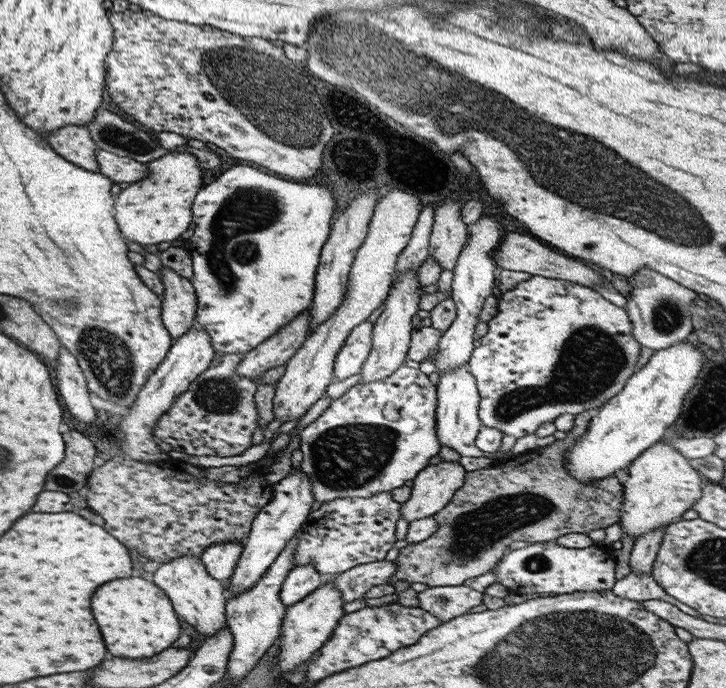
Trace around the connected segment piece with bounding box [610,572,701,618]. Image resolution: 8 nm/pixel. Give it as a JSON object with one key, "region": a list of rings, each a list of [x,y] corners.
{"region":[[[629,572],[622,578],[615,580],[610,590],[615,596],[619,596],[619,598],[627,598],[627,600],[635,600],[635,602],[642,602],[644,600],[664,600],[676,606],[681,612],[693,616],[693,618],[701,618],[701,615],[697,613],[697,611],[681,604],[681,602],[665,593],[661,586],[657,586],[651,573],[647,574],[647,576],[645,576],[645,574],[639,576],[639,574]]]}

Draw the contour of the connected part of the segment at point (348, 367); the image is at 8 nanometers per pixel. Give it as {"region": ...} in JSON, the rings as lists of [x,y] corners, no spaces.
{"region":[[[365,320],[349,331],[341,349],[335,355],[332,365],[334,381],[342,381],[358,374],[371,348],[373,324]]]}

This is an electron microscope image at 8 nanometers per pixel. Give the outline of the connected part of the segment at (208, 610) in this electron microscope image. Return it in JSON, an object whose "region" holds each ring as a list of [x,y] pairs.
{"region":[[[185,554],[161,564],[155,570],[155,578],[151,578],[151,582],[155,582],[155,586],[159,586],[167,595],[179,620],[193,626],[201,636],[213,636],[217,630],[225,628],[224,604],[227,599],[225,590],[219,580],[211,578],[205,572],[205,566],[201,564],[199,555]]]}

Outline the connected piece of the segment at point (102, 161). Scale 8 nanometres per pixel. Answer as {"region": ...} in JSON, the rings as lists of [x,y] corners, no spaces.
{"region":[[[96,149],[95,159],[99,173],[111,179],[113,183],[133,184],[133,182],[139,182],[141,178],[145,178],[145,174],[149,174],[146,164],[105,150]]]}

